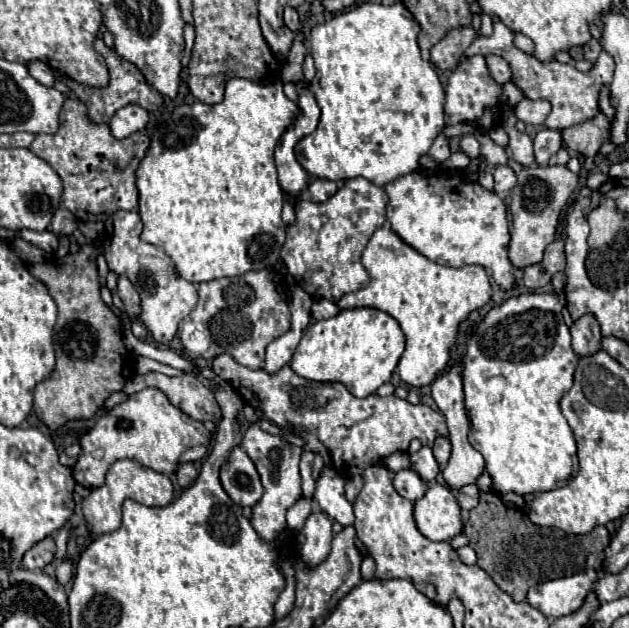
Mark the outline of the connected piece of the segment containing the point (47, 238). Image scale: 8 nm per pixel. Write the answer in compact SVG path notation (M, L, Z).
M21 230L21 232L19 232L19 238L23 238L23 240L31 242L33 246L37 246L37 248L41 248L41 250L45 250L45 252L53 252L53 248L57 248L57 244L59 244L57 236L55 236L55 234L51 234L49 230L45 230L45 232Z

